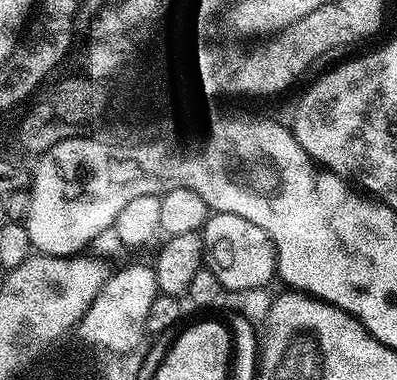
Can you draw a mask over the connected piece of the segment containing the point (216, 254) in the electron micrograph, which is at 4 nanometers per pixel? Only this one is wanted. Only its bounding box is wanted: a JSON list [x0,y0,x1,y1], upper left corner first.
[202,211,278,291]

